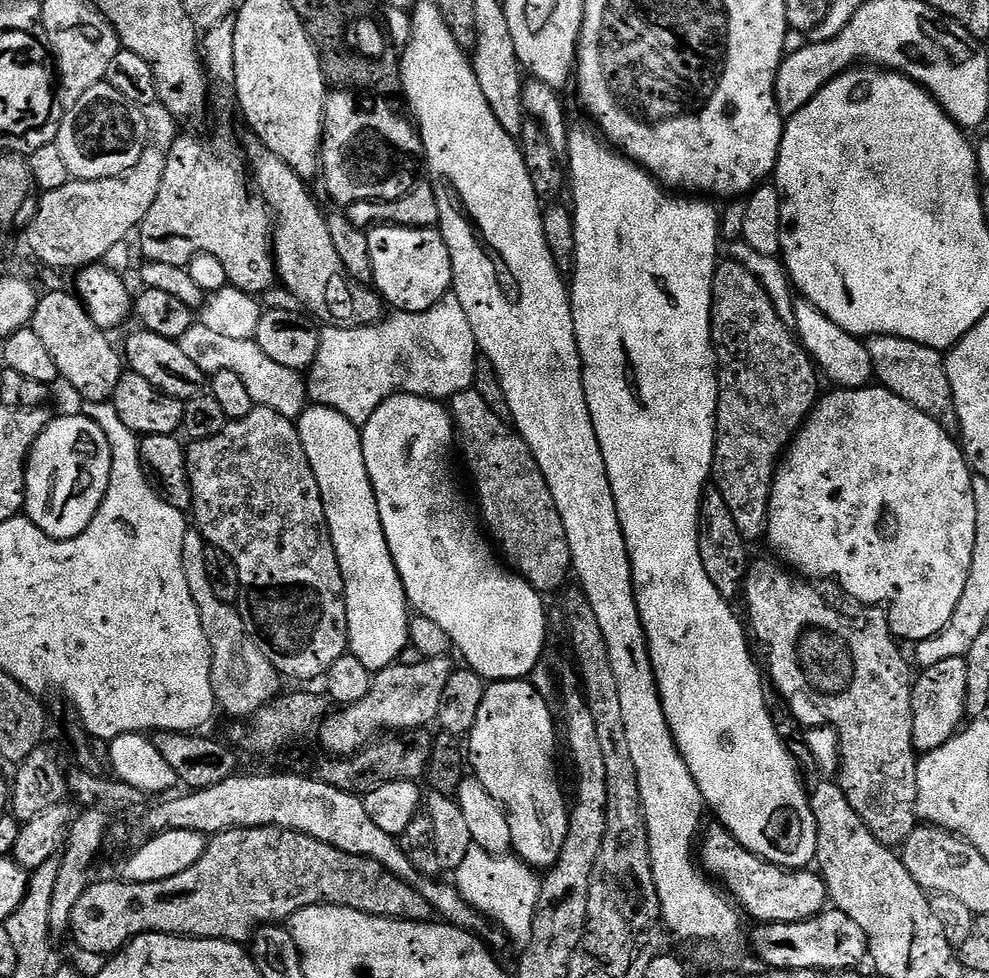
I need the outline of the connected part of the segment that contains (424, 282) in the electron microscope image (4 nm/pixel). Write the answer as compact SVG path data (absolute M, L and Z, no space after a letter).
M377 224L367 229L372 267L371 283L389 309L397 312L430 310L449 295L452 287L450 250L439 227L407 228L397 224Z

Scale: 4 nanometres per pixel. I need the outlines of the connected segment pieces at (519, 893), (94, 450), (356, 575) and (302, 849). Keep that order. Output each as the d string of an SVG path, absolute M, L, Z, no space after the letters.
M472 845L455 868L452 880L466 902L474 906L476 912L485 919L496 922L513 941L515 951L521 952L533 937L534 914L537 913L542 880L539 873L519 857L511 859L511 862L494 860L488 851Z
M83 414L49 419L48 425L34 442L32 453L28 455L28 469L24 471L24 507L28 519L38 526L38 530L55 540L69 540L82 534L90 526L104 500L111 473L110 442L97 424Z
M312 404L305 408L299 418L298 427L306 458L314 470L314 478L318 478L318 490L324 503L324 523L332 539L334 554L338 558L342 574L344 605L348 619L348 646L351 655L356 656L358 662L362 662L362 666L366 666L375 674L397 663L401 659L400 651L409 647L410 605L382 530L378 502L362 454L362 432L357 425L338 414L338 410L321 404Z
M231 828L211 837L207 841L204 853L198 858L198 862L194 862L194 866L190 866L188 870L182 870L182 874L174 874L174 878L162 878L158 882L130 882L123 878L117 878L117 880L104 880L101 884L90 883L85 893L78 900L78 904L73 908L70 936L71 939L76 939L76 944L82 951L89 952L92 956L104 956L103 958L115 956L134 937L145 936L147 932L161 932L167 936L187 936L198 940L244 942L261 925L279 925L281 922L291 921L292 915L298 910L309 908L315 904L333 904L350 910L358 910L362 914L381 916L391 920L427 921L433 915L433 910L426 902L426 898L422 898L422 894L418 894L416 888L412 888L405 880L399 880L394 874L390 874L390 870L383 868L376 860L371 860L366 856L346 854L318 838L310 838L301 832L291 832L289 828Z

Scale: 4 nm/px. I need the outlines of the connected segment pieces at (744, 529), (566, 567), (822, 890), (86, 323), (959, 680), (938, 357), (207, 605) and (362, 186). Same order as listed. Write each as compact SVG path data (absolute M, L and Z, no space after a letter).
M731 258L721 259L716 265L716 273L712 279L712 351L716 353L716 367L718 369L718 391L716 393L716 445L714 446L714 458L712 459L711 483L722 494L727 509L730 510L730 518L734 518L734 526L738 526L738 534L745 542L753 542L765 535L768 526L768 503L772 493L772 477L775 476L778 461L782 453L792 443L801 424L807 420L808 415L816 406L818 391L816 392L816 376L818 369L808 353L804 351L799 340L796 339L793 329L774 310L772 300L766 294L759 282L737 260Z
M470 387L451 397L450 411L455 431L458 433L459 451L460 448L464 451L464 460L468 463L473 478L476 479L476 496L480 499L479 515L486 528L486 523L488 523L487 531L498 548L498 543L500 543L499 551L502 556L502 551L504 551L505 556L503 559L537 592L549 594L548 592L554 591L555 588L563 589L565 587L565 585L563 586L564 579L572 572L570 546L566 542L566 530L562 526L558 506L554 506L550 486L530 450L530 446L523 440L519 432L509 427L503 415L495 413L494 410L490 410L489 406L486 406L486 398L482 398L482 394L478 394L475 387Z
M710 824L703 829L698 844L699 863L713 881L722 885L723 891L735 901L745 917L753 916L753 921L762 924L777 924L802 922L825 911L829 903L828 887L819 874L808 868L781 868L771 864L746 850L746 846L739 844L723 824Z
M48 292L45 296L43 293L36 301L30 327L42 338L54 366L58 366L60 380L68 383L81 396L81 401L89 404L111 401L122 375L121 353L117 345L115 348L108 341L109 333L92 321L84 305L69 292Z
M964 656L946 657L925 667L915 677L912 686L912 744L917 753L932 752L955 736L965 723L968 695L966 694L966 666Z
M873 336L867 345L875 379L883 387L898 394L898 398L910 402L910 406L922 410L927 416L933 416L945 428L952 430L957 427L950 382L944 369L946 356L941 349L922 346L897 336Z
M192 530L184 538L182 546L182 562L186 574L186 586L190 586L190 595L194 598L194 606L198 606L198 618L202 618L202 630L206 634L208 649L212 655L212 689L216 699L216 707L232 718L247 718L262 705L269 704L281 695L282 677L276 668L258 650L256 641L246 630L239 611L233 605L222 602L210 587L210 578L206 578L205 541L199 532Z
M336 90L324 101L324 132L320 142L318 167L322 176L324 172L324 188L336 206L357 204L363 200L402 198L402 194L416 187L416 175L422 172L422 165L425 163L424 143L420 140L420 133L398 113L391 112L388 108L376 108L373 112L367 112L356 105L355 98L357 99L351 91Z

